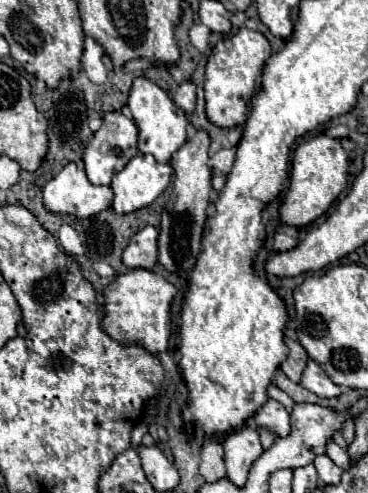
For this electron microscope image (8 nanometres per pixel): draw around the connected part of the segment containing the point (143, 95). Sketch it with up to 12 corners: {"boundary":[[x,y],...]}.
{"boundary":[[138,76],[128,106],[138,150],[168,162],[188,118],[166,90]]}

